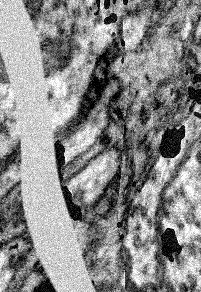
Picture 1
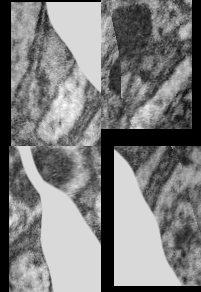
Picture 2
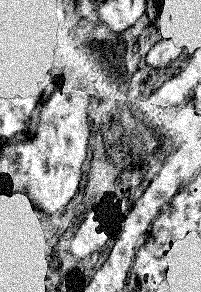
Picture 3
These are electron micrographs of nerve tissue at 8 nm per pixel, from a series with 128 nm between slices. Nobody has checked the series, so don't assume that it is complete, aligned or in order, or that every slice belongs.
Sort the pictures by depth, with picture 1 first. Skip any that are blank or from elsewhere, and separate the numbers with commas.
1, 3, 2

